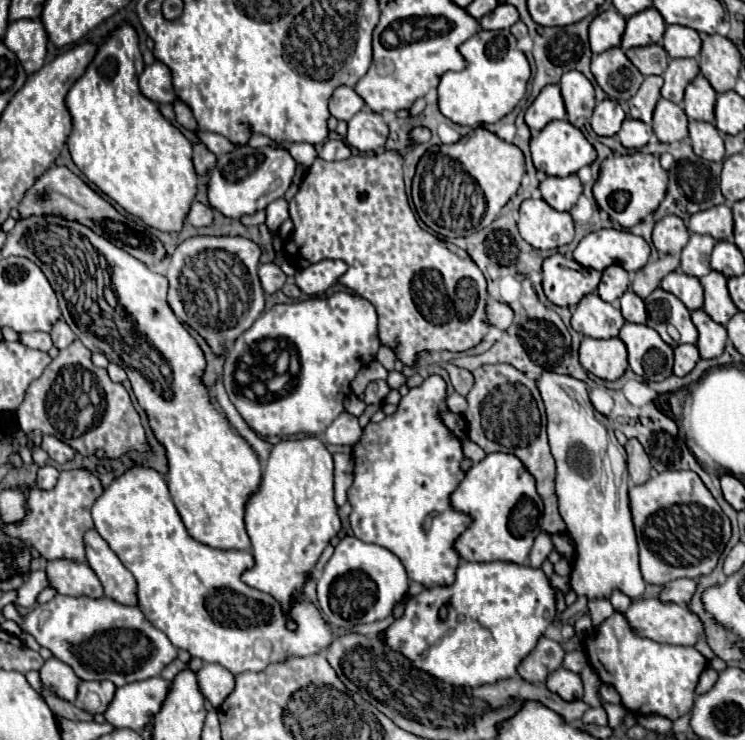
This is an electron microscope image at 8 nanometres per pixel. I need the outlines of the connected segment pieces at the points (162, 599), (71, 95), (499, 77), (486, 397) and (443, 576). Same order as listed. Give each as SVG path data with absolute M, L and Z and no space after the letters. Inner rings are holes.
M134 464L122 476L114 478L108 488L104 488L104 492L98 496L98 500L92 506L92 520L98 534L108 542L114 554L132 572L136 580L138 608L142 610L142 614L146 614L146 620L154 622L154 626L158 626L158 630L162 630L176 648L188 650L192 656L198 656L202 662L222 664L232 674L240 674L246 670L260 672L272 662L282 662L292 656L316 654L328 648L336 634L342 636L350 632L358 632L366 636L378 635L395 620L391 614L384 620L370 624L358 624L354 628L335 628L326 624L326 620L310 600L302 598L302 602L296 602L292 608L292 618L298 622L298 630L296 632L286 630L284 616L280 612L278 602L274 602L274 598L270 598L268 594L262 594L260 590L246 586L240 580L242 570L246 570L246 566L254 562L254 558L250 558L250 552L218 550L196 542L188 534L170 498L164 476L154 468L142 464Z
M124 22L120 24L118 28L114 28L106 40L98 46L90 66L86 68L86 72L80 76L80 80L76 80L66 96L66 106L68 106L68 112L72 116L72 132L68 136L68 150L70 150L70 156L74 160L74 164L84 172L84 176L94 182L106 196L110 196L116 204L120 204L126 212L130 212L132 216L138 216L142 218L148 226L156 228L156 230L162 230L162 232L178 232L184 224L184 216L186 216L186 210L190 208L190 202L194 200L196 196L196 184L198 184L198 176L194 172L194 166L192 166L192 144L186 140L186 136L176 128L172 126L162 114L160 114L160 108L156 102L150 102L140 90L138 90L138 74L142 74L144 70L144 60L142 60L142 54L140 54L140 46L138 46L138 34L136 30L132 28L132 24Z
M482 30L482 38L476 34L460 44L458 50L468 64L460 72L446 72L442 76L438 84L440 112L454 124L470 128L498 122L510 110L514 110L514 106L522 100L526 92L526 84L530 78L530 66L526 56L516 48L516 38L510 34L510 30Z
M510 364L482 366L474 370L472 376L474 376L474 386L466 396L468 410L464 412L470 440L476 442L486 454L506 452L520 458L526 470L534 476L536 490L544 502L542 532L546 534L566 532L566 526L558 514L558 506L554 498L556 470L554 470L554 458L550 454L548 440L546 440L546 414L544 414L544 404L540 402L540 396L536 390L536 382L528 380L520 370L516 370ZM526 384L530 384L530 388Z
M428 376L420 388L410 388L398 404L394 416L386 416L380 424L368 424L362 438L356 442L352 454L356 462L354 482L350 486L350 526L354 536L362 542L374 542L388 548L404 564L408 578L422 582L426 588L438 584L452 584L460 556L454 550L454 540L468 528L470 518L450 508L450 494L464 478L460 462L464 458L460 442L438 418L438 408L446 398L446 384L440 376ZM436 512L430 520L430 528L424 530L426 518Z

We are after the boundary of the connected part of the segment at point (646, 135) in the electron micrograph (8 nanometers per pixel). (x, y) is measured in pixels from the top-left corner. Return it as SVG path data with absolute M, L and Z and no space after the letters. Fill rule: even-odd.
M626 118L626 122L622 124L622 130L616 134L620 144L624 148L644 148L652 136L652 128L646 126L644 122L638 122L638 120L632 120L632 118Z

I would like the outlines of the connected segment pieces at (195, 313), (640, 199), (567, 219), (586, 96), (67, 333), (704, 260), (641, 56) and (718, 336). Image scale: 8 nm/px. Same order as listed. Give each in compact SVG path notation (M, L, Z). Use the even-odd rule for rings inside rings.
M192 236L172 254L168 278L168 304L172 312L202 334L214 352L228 350L238 334L248 330L264 310L258 280L260 248L240 236Z
M613 152L600 164L600 176L594 184L594 198L598 206L608 212L610 220L616 220L622 228L632 228L644 216L652 214L658 208L658 204L666 196L666 188L668 174L660 166L658 156L642 152L626 155Z
M528 198L520 206L520 236L538 250L554 250L570 244L574 222L568 212L558 212L542 198Z
M572 70L562 76L560 88L568 120L576 122L580 116L590 118L594 110L594 86L590 84L590 80L577 70Z
M60 318L58 322L56 322L56 326L52 328L52 332L50 332L50 336L52 336L52 342L54 342L54 346L56 348L66 348L68 344L72 344L74 342L74 332L70 330L70 326Z
M690 234L688 244L682 250L682 270L690 276L702 278L706 276L712 268L710 268L710 252L714 248L716 240L710 236L702 236L702 234Z
M650 44L650 46L642 46L642 48L628 48L624 54L640 70L642 76L662 74L668 66L668 54L660 44Z
M694 310L692 322L698 328L696 348L700 352L700 358L718 358L724 352L726 328L714 322L704 310Z

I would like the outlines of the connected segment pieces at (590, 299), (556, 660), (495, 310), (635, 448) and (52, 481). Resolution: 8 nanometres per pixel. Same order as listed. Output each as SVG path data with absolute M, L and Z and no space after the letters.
M596 292L586 294L572 314L572 328L590 338L614 338L622 324L624 318L620 310L614 304L604 302Z
M542 636L538 640L536 648L518 666L518 674L522 676L522 680L526 680L530 684L542 684L548 674L552 674L556 668L560 668L562 658L564 658L562 646L558 642Z
M488 300L486 304L486 316L488 316L488 322L500 330L506 330L514 318L514 312L508 304L502 304L498 300Z
M628 440L626 442L626 454L628 454L628 472L630 472L630 480L634 484L644 484L650 478L650 458L644 452L642 444L638 440Z
M44 466L44 468L38 470L36 488L40 488L40 490L52 490L56 486L56 480L58 480L58 470L52 468L52 466Z

